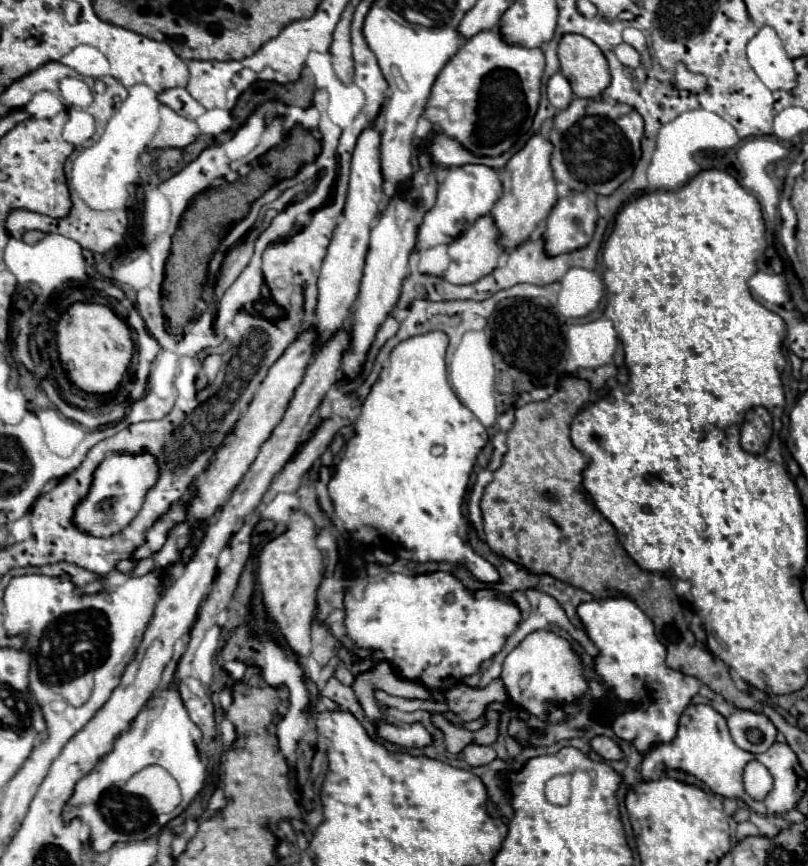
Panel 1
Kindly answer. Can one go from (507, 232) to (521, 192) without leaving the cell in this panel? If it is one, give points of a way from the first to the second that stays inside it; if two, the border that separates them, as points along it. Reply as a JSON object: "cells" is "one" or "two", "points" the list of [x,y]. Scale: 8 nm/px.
{"cells":"one","points":[[517,216]]}

